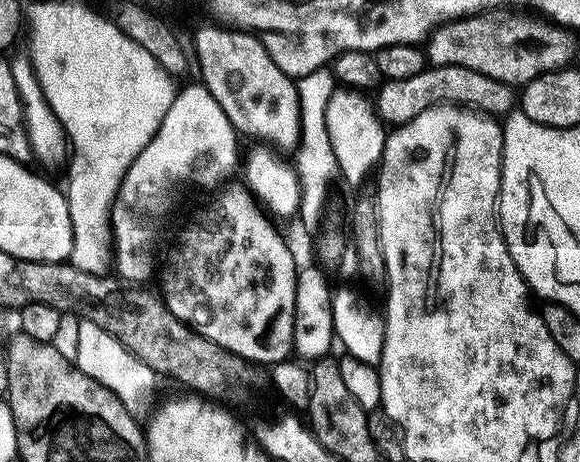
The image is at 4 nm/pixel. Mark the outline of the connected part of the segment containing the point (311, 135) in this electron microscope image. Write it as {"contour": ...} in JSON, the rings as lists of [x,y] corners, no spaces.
{"contour":[[[319,68],[313,74],[298,79],[299,113],[300,113],[300,141],[297,145],[297,186],[300,190],[299,214],[302,214],[305,223],[309,224],[322,208],[327,190],[333,176],[338,175],[338,162],[327,132],[325,114],[326,107],[337,87],[334,73],[327,68]]]}

